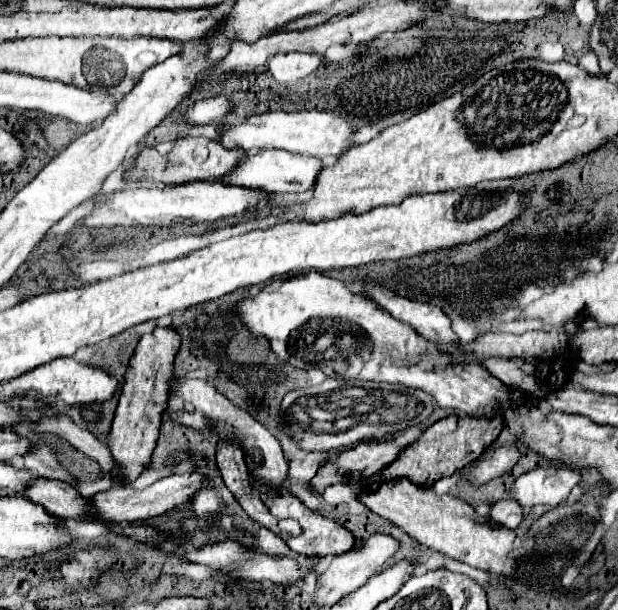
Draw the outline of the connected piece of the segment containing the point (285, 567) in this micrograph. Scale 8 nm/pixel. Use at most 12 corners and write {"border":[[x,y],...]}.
{"border":[[234,540],[186,558],[224,568],[234,578],[284,584],[308,568],[272,558]]}

